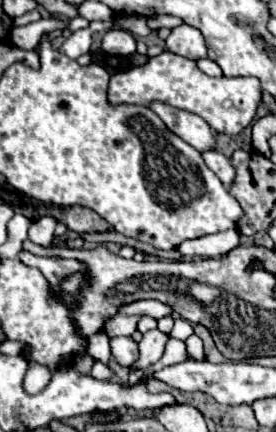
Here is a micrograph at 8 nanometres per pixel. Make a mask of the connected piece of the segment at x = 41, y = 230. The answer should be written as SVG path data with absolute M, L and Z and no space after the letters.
M49 216L33 222L31 228L29 228L29 240L43 246L43 248L47 248L51 244L51 240L53 240L55 226L57 226L57 220L49 218Z

